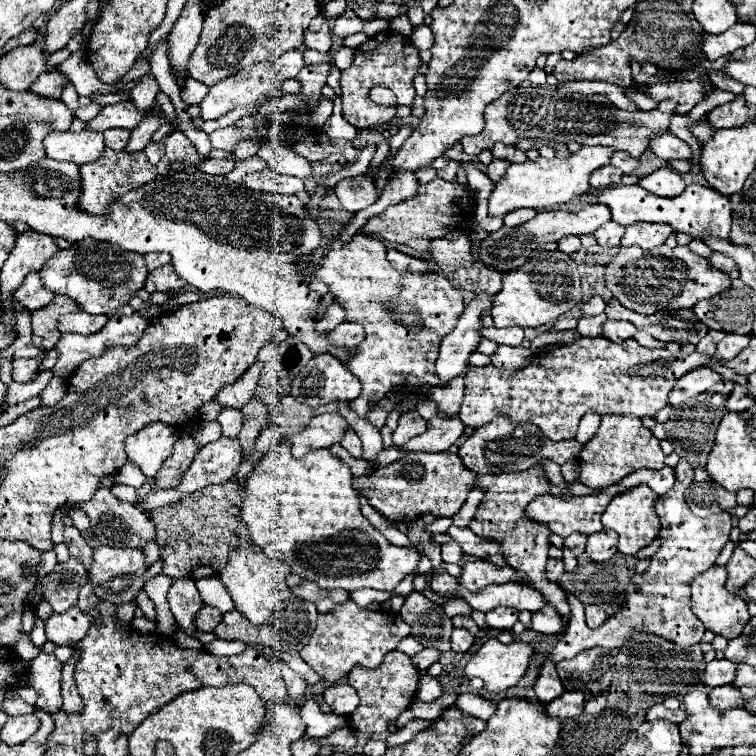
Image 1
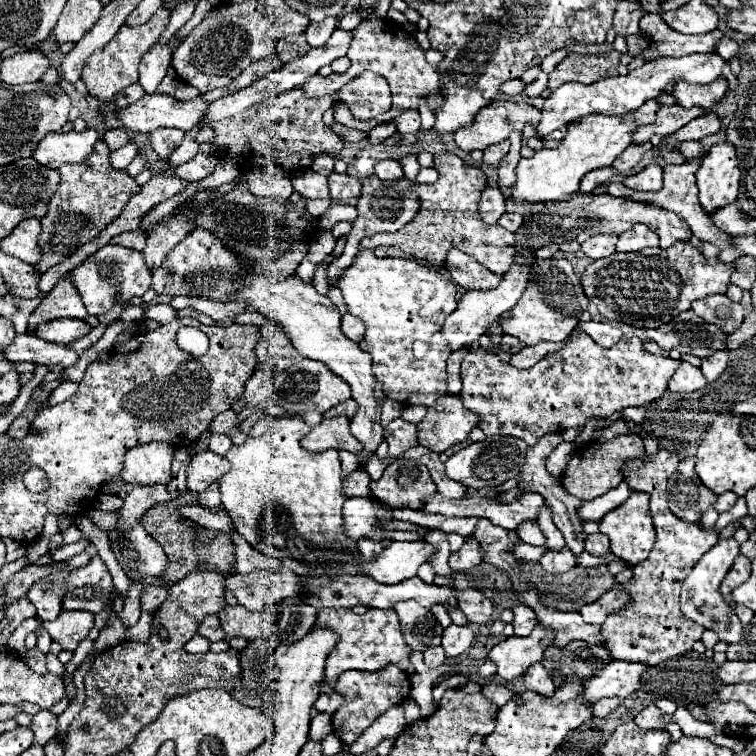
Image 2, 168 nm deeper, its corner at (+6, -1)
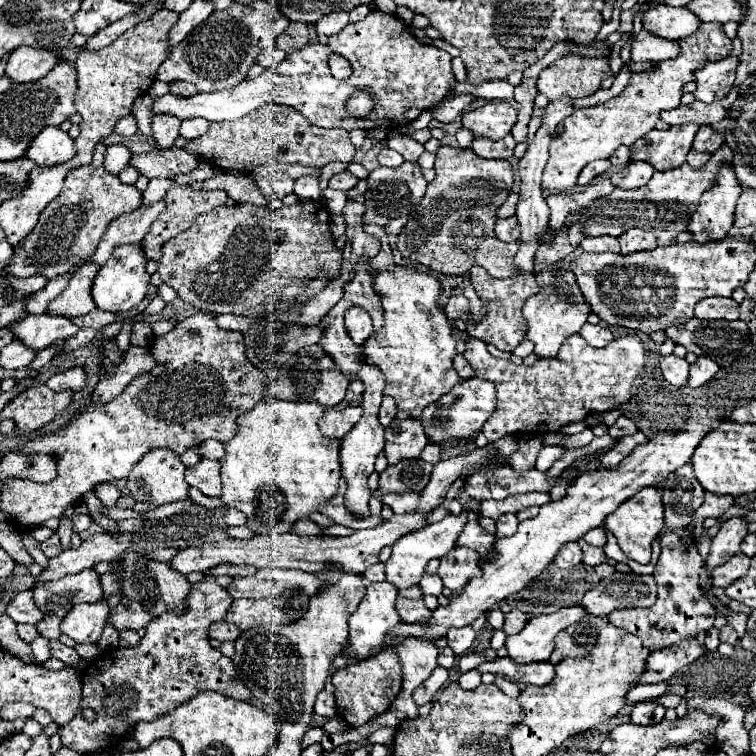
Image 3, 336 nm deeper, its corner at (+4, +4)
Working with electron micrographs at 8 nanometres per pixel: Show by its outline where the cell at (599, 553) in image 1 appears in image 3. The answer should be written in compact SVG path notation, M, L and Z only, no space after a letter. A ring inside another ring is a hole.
M599 526L599 528L593 528L591 532L587 532L587 534L583 536L583 540L585 540L587 544L591 544L591 546L603 548L603 546L607 544L607 532L605 532L603 526Z

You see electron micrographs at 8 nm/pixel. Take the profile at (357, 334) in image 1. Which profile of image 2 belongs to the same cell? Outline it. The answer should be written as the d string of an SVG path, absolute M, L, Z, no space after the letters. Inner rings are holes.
M347 313L347 315L343 315L343 319L341 319L341 331L351 339L351 341L355 341L355 343L359 343L361 341L361 337L363 337L363 321L359 319L359 317L353 317L351 313Z

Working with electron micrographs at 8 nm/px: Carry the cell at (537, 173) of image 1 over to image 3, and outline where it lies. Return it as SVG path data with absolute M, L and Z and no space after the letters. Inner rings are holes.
M719 22L701 24L695 34L681 38L677 42L679 42L677 58L657 62L651 70L633 74L629 86L617 98L605 102L609 106L601 104L593 108L573 110L573 114L565 118L563 122L565 132L553 138L549 146L549 162L543 174L543 188L569 190L571 186L575 186L577 176L585 164L593 160L609 158L621 144L631 146L635 140L643 138L649 130L655 128L659 114L663 110L671 110L681 104L681 96L683 96L681 88L687 82L695 80L695 70L703 68L707 62L717 62L727 58L733 48L731 40L723 32L723 24Z

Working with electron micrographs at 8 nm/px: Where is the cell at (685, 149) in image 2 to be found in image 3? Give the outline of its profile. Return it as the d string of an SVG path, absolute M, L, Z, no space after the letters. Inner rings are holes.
M701 124L699 126L699 132L695 134L695 142L693 142L693 148L699 150L699 152L717 152L723 144L723 138L721 134L717 134L711 126L707 124Z

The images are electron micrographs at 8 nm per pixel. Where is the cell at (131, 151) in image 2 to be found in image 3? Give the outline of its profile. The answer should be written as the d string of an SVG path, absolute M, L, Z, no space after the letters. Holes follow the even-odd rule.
M109 146L105 154L105 168L109 174L119 174L125 166L127 160L131 158L131 152L125 146Z

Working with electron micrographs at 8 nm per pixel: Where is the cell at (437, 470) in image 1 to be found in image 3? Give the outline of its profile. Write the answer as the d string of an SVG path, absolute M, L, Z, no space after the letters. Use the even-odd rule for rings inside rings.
M403 460L397 466L385 468L379 474L379 492L381 494L405 494L421 492L427 486L431 464L425 460Z

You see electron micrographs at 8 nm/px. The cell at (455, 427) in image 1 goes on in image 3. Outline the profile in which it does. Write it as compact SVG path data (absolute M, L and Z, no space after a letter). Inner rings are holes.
M469 378L455 384L447 396L441 396L435 404L427 406L421 416L421 424L425 428L427 438L437 444L451 436L465 438L465 436L479 434L481 426L487 422L493 410L495 410L495 386L489 380Z

